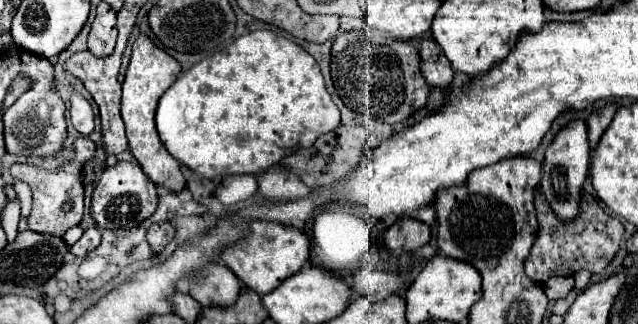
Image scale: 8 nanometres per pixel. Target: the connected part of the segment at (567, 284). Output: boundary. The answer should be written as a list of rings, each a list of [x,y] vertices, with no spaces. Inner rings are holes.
[[[551,277],[543,285],[543,289],[551,301],[557,301],[557,299],[563,299],[573,289],[573,283],[575,283],[573,277]]]

